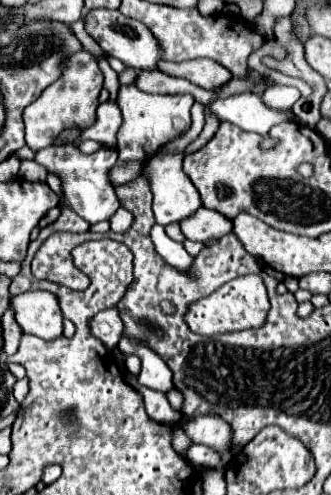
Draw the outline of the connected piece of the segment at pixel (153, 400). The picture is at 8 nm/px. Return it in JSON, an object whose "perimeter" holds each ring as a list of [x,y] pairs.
{"perimeter":[[[126,373],[126,379],[128,383],[144,397],[144,405],[146,405],[146,413],[154,419],[154,421],[160,421],[160,423],[180,423],[182,421],[182,415],[170,407],[166,395],[158,393],[158,391],[150,391],[150,387],[142,387],[136,379],[136,375],[132,373]]]}

